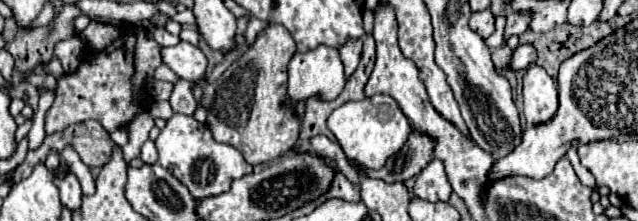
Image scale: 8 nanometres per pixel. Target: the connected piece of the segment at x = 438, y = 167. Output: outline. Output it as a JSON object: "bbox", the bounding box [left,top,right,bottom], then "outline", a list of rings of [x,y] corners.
{"bbox":[414,158,452,202],"outline":[[[436,158],[428,162],[428,166],[416,176],[416,184],[414,184],[414,196],[428,200],[428,202],[448,202],[452,194],[452,186],[446,178],[444,166],[442,162],[438,162]]]}

